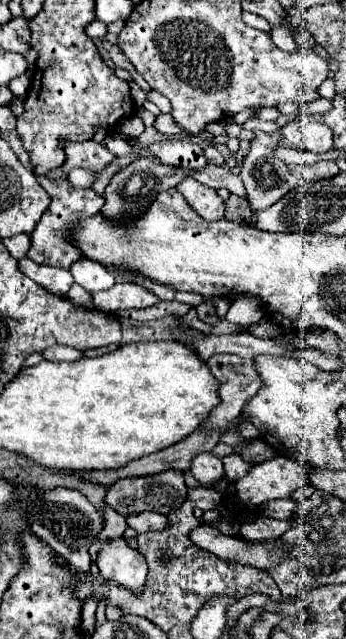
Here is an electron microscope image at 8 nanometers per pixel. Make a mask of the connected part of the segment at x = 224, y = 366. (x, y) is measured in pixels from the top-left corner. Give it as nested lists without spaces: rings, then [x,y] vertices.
[[[218,353],[218,355],[212,355],[208,361],[208,367],[210,367],[210,373],[218,379],[220,383],[220,389],[218,389],[218,395],[220,395],[220,403],[216,405],[216,409],[212,409],[212,413],[204,419],[204,423],[200,425],[200,429],[232,429],[232,421],[236,421],[236,417],[240,417],[240,411],[242,411],[242,405],[260,389],[262,381],[258,377],[258,373],[254,371],[254,365],[252,365],[252,359],[242,359],[242,357],[236,357],[236,355],[228,355],[228,353]]]

